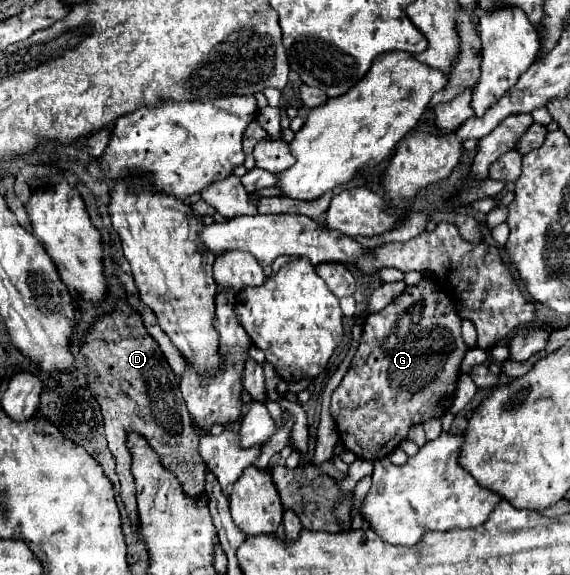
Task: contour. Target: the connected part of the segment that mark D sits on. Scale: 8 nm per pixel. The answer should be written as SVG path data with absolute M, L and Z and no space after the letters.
M123 304L113 314L97 318L85 338L83 354L89 366L89 386L97 398L105 422L105 436L109 450L117 462L117 476L121 482L121 500L131 520L131 528L139 532L135 478L131 474L131 450L127 448L127 434L141 434L159 456L165 470L177 476L187 498L201 498L205 492L205 464L197 454L199 432L185 408L179 390L179 378L169 368L157 342L147 334L143 318L137 310Z

